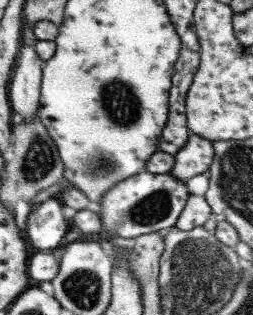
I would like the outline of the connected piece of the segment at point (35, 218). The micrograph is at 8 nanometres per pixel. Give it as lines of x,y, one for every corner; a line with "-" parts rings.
54,196
33,206
26,218
23,237
32,249
48,253
58,245
66,233
69,221
60,214
61,203

